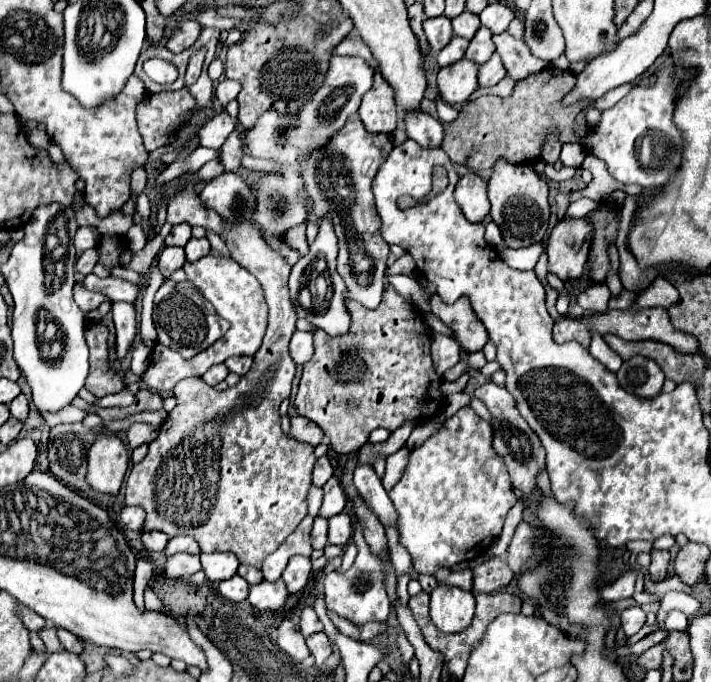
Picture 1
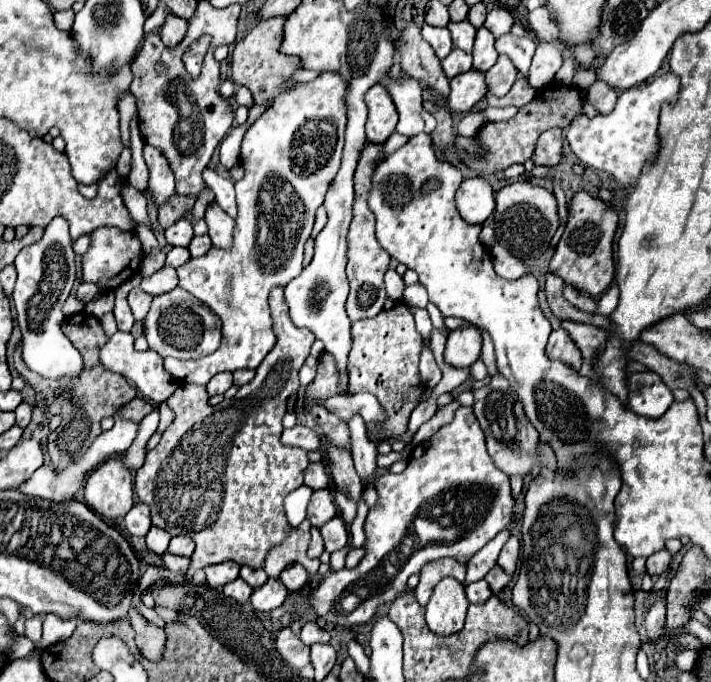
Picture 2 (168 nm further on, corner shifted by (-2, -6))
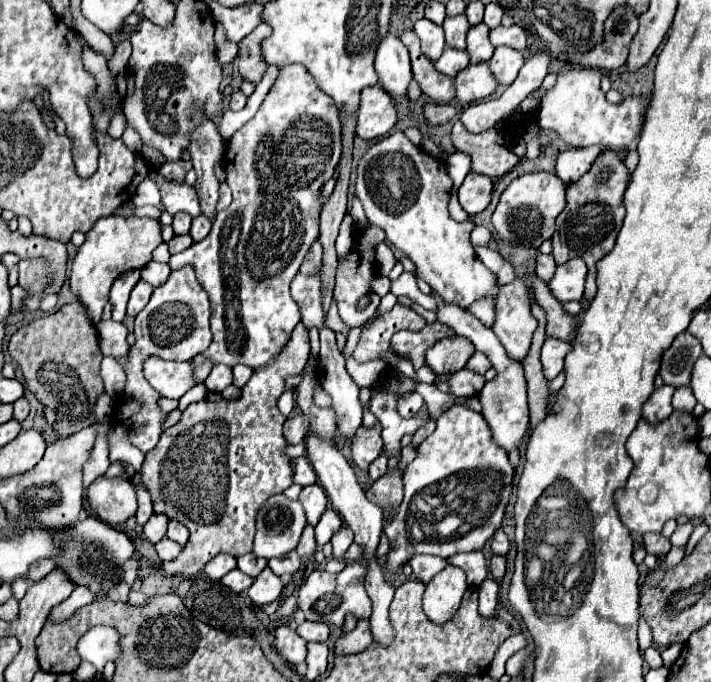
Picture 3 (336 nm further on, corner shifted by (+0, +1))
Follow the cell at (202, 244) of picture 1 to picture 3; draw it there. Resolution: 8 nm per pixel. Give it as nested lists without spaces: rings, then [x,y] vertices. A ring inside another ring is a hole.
[[[199,214],[197,218],[193,218],[189,234],[191,234],[191,238],[195,242],[199,242],[199,240],[203,240],[209,234],[209,230],[211,230],[211,220],[205,214]]]

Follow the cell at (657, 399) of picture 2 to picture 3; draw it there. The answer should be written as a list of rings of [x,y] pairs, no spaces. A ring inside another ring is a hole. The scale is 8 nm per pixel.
[[[665,384],[665,386],[657,388],[651,394],[649,402],[645,402],[645,406],[643,406],[643,418],[649,424],[657,424],[657,422],[667,420],[671,416],[671,412],[673,412],[673,408],[671,408],[671,396],[673,396],[673,392],[675,392],[675,388]]]

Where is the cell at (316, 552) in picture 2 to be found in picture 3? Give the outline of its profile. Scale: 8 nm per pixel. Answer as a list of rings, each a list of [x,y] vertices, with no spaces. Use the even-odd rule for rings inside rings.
[[[305,526],[305,530],[303,530],[303,534],[301,534],[301,540],[299,540],[299,546],[295,548],[297,550],[297,554],[301,556],[301,558],[311,558],[313,554],[315,554],[315,548],[317,548],[317,544],[315,544],[315,534],[313,534],[313,526]]]

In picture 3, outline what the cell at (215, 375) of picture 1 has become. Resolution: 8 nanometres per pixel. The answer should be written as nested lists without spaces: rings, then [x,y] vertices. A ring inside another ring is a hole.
[[[215,364],[211,374],[205,380],[205,386],[207,386],[209,392],[223,392],[231,382],[233,382],[231,368],[225,366],[225,364]]]

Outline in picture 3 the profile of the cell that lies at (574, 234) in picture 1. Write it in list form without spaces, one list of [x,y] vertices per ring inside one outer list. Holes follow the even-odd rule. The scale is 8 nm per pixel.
[[[601,152],[597,160],[593,162],[591,170],[583,174],[577,182],[571,182],[567,186],[567,206],[557,218],[557,230],[553,234],[553,258],[557,264],[565,264],[571,258],[583,258],[589,274],[587,274],[587,284],[585,284],[585,300],[591,302],[597,284],[595,284],[595,262],[601,260],[609,250],[615,246],[615,238],[621,230],[623,218],[625,218],[625,208],[623,208],[623,194],[629,184],[629,170],[619,158],[617,152]],[[601,168],[611,168],[611,176],[607,182],[597,182],[595,172],[601,172]]]

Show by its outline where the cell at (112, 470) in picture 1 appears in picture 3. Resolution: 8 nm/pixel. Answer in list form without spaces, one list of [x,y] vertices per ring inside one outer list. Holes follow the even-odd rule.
[[[99,476],[89,486],[89,504],[97,518],[109,526],[119,526],[127,522],[137,510],[135,490],[125,478],[105,478]]]

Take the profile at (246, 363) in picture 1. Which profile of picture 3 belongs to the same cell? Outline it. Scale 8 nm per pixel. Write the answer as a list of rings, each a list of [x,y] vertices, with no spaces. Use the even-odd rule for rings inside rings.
[[[235,366],[233,368],[233,384],[237,386],[237,388],[243,388],[245,384],[247,384],[247,380],[251,378],[251,374],[253,374],[253,370],[251,368],[247,368],[247,366]]]

